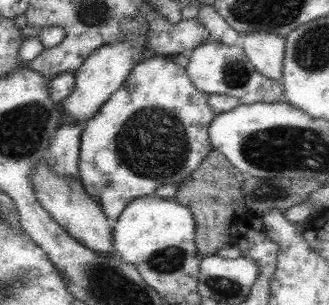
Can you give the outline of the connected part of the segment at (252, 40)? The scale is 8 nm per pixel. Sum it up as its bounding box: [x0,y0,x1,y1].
[240,32,284,84]

